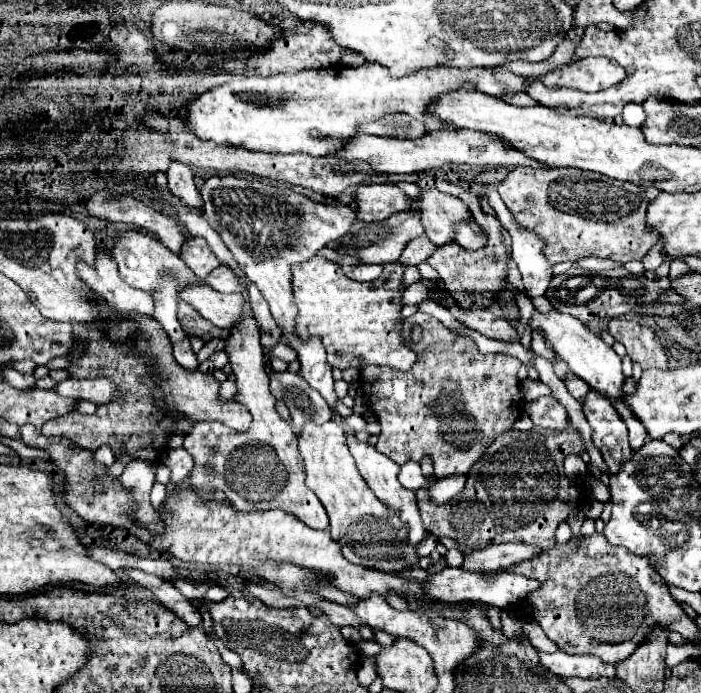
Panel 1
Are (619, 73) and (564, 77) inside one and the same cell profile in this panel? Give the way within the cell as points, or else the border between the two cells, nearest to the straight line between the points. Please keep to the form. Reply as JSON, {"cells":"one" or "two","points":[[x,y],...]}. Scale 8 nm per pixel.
{"cells":"one","points":[[603,75],[594,82]]}

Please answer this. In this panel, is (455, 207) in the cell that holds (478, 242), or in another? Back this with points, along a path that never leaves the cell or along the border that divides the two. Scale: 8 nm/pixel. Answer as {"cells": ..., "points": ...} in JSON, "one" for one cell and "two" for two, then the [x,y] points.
{"cells":"two","points":[[454,243],[454,239],[456,236],[456,227],[460,223],[465,223],[466,225],[469,225],[477,234],[484,233]]}

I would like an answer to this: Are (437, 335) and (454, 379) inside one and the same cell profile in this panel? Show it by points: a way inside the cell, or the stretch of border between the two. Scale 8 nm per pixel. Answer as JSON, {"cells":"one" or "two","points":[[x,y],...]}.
{"cells":"one","points":[[453,355]]}

